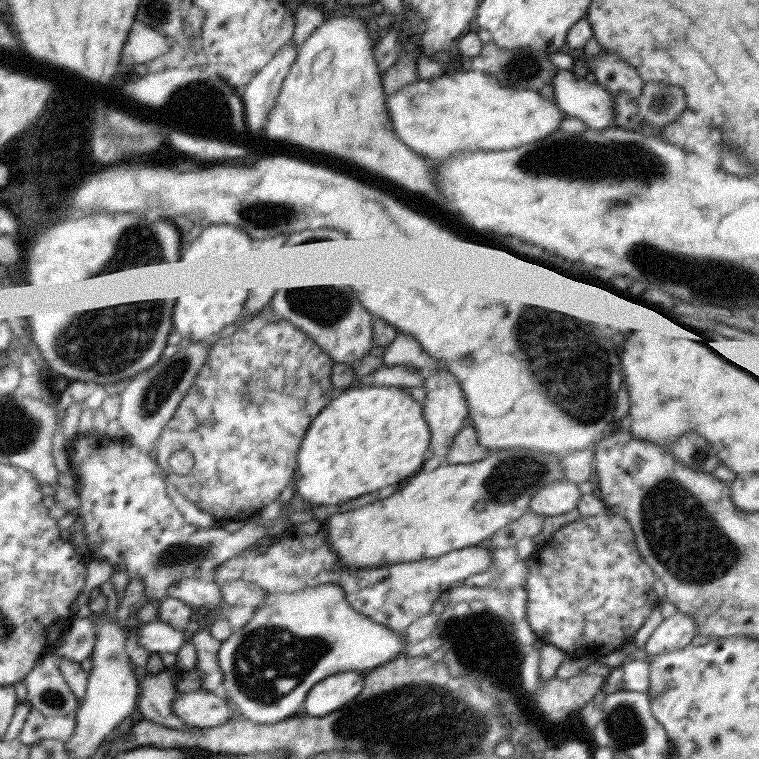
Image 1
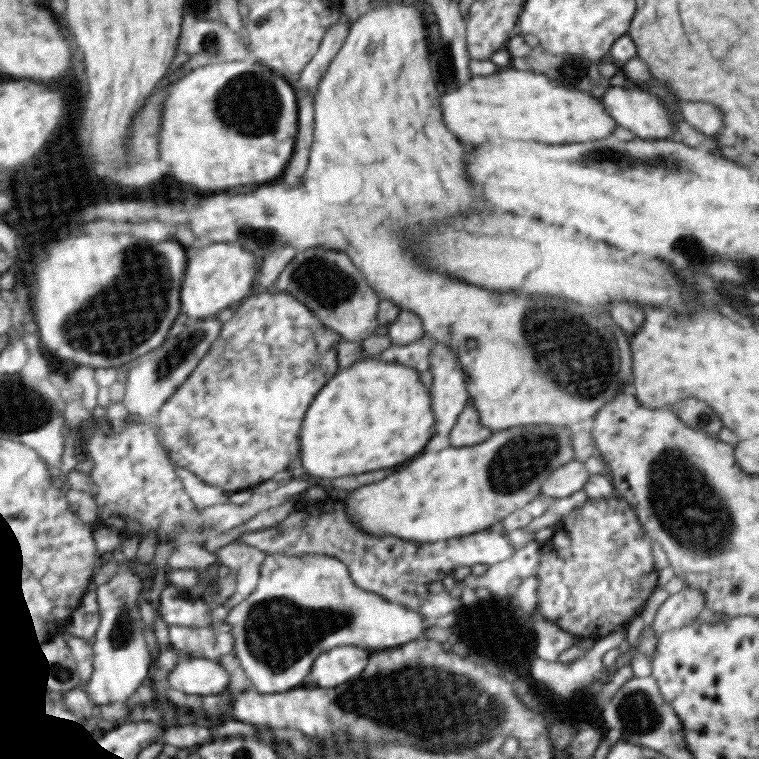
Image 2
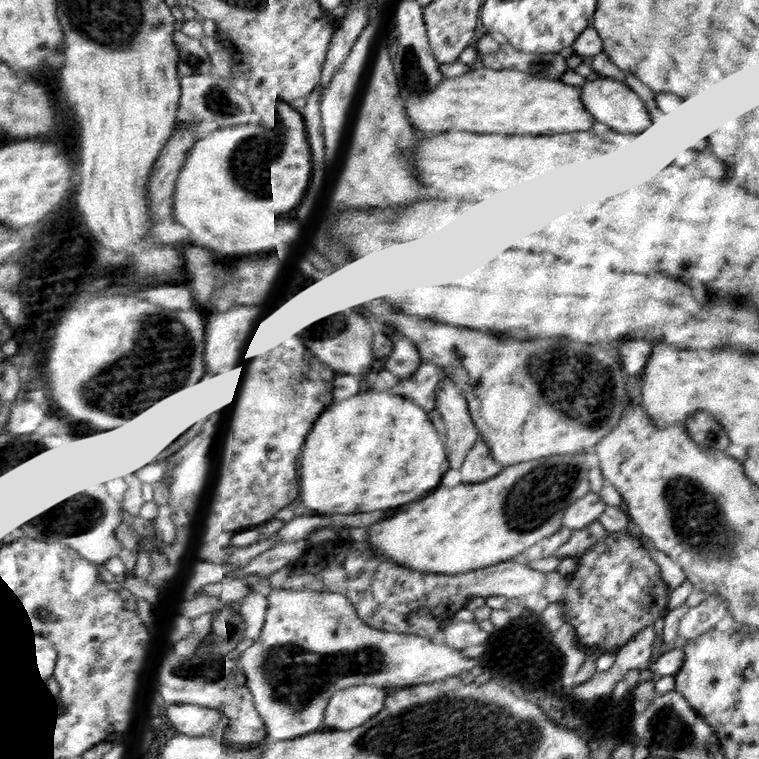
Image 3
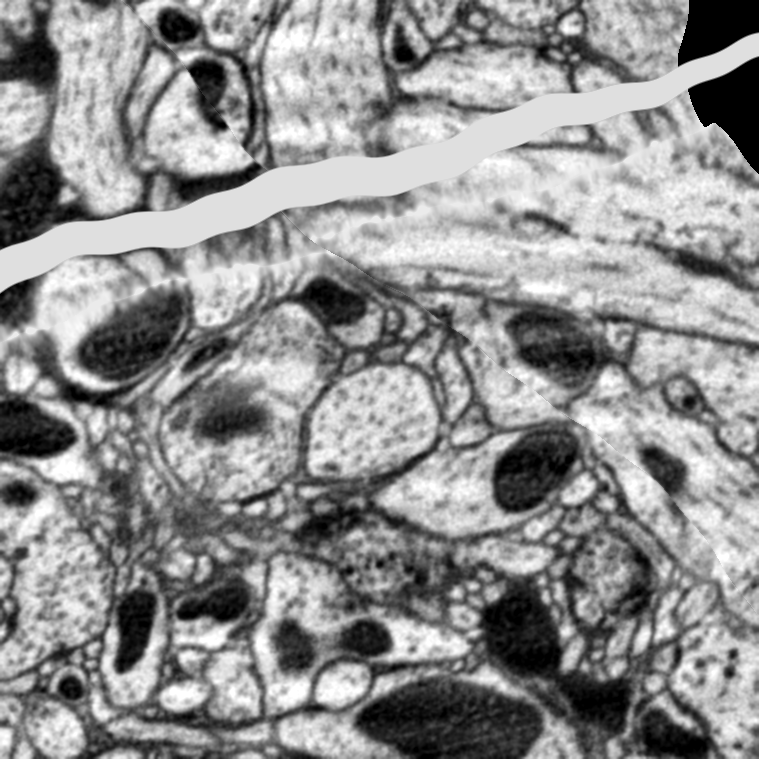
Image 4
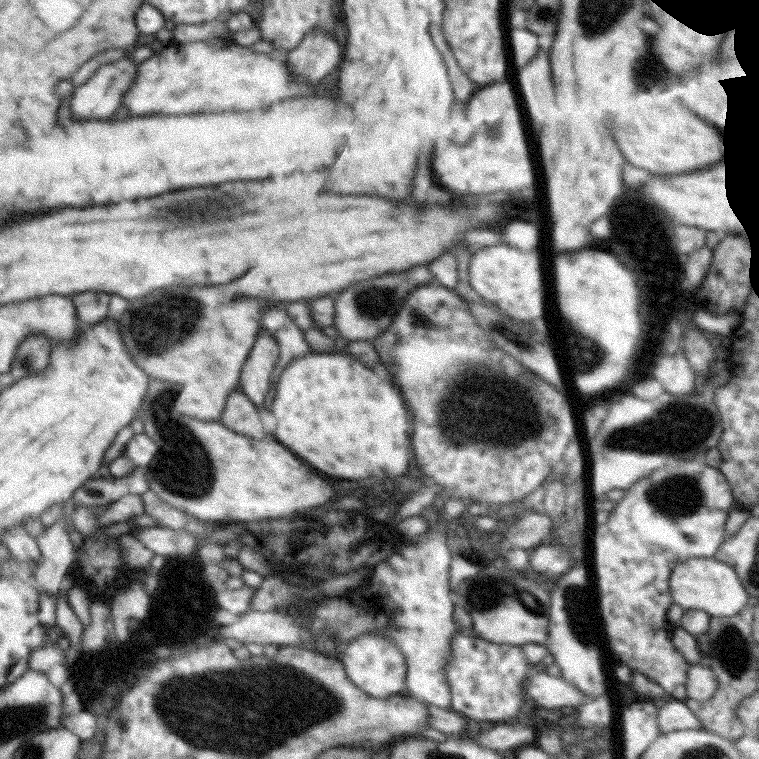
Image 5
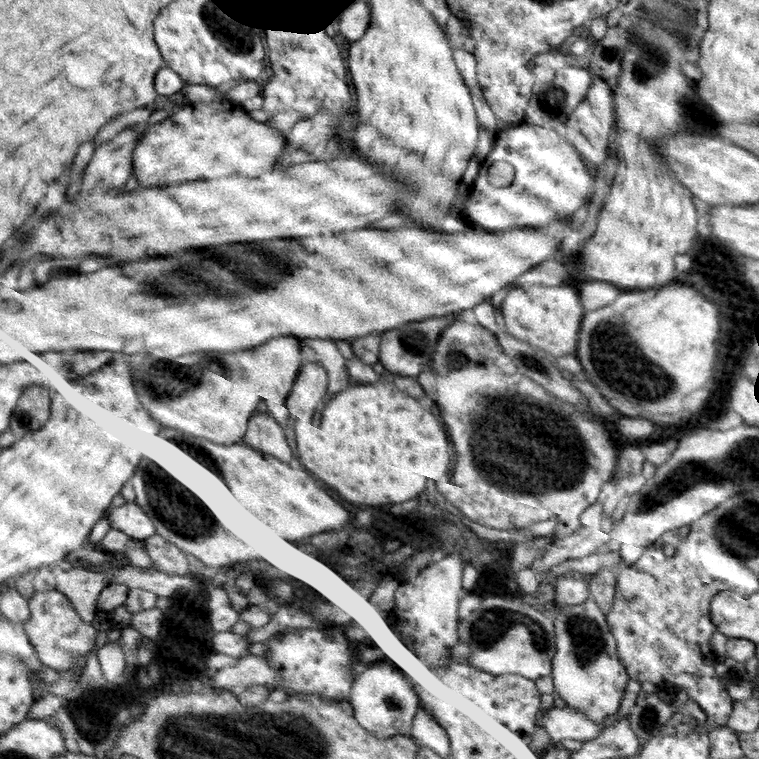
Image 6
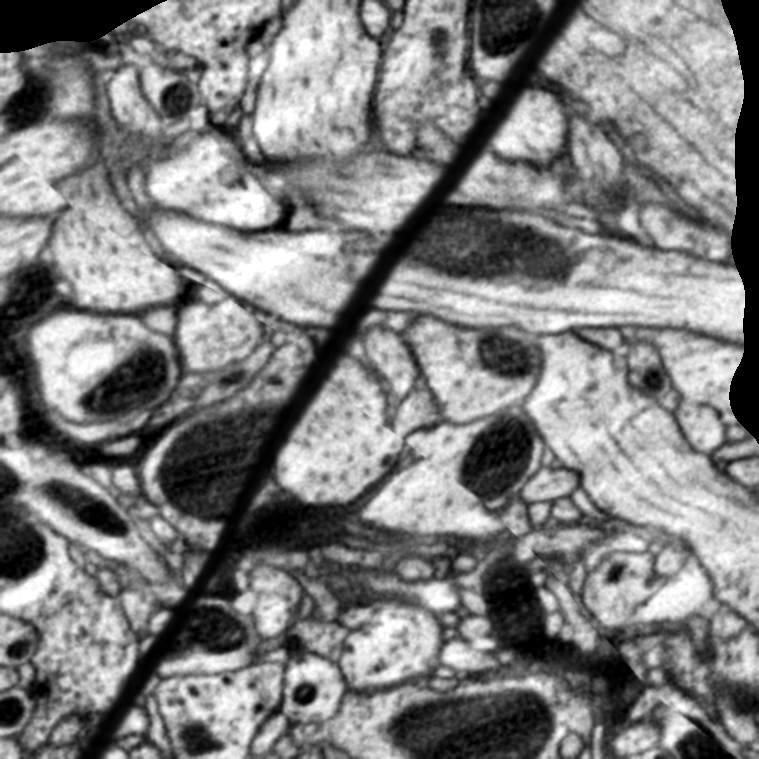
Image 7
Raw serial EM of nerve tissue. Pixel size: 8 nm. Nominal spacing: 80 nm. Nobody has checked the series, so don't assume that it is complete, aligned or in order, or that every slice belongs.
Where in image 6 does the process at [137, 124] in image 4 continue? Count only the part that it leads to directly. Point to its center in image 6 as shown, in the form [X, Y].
[588, 128]

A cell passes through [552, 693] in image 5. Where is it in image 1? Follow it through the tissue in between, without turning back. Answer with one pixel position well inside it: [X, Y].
[203, 709]

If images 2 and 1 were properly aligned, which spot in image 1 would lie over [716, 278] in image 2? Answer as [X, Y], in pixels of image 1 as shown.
[668, 287]

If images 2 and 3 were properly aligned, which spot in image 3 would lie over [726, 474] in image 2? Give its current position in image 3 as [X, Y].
[740, 494]

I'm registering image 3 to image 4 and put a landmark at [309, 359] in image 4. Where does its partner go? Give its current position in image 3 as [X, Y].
[296, 377]

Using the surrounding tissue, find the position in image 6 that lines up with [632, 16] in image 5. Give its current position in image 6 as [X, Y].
[683, 64]

